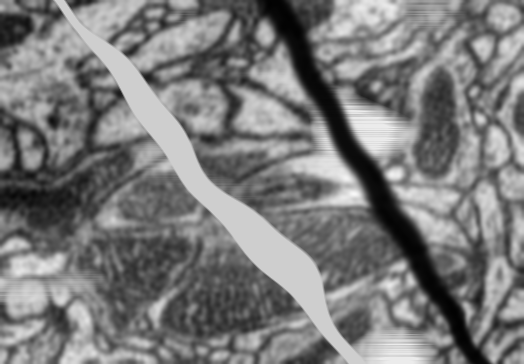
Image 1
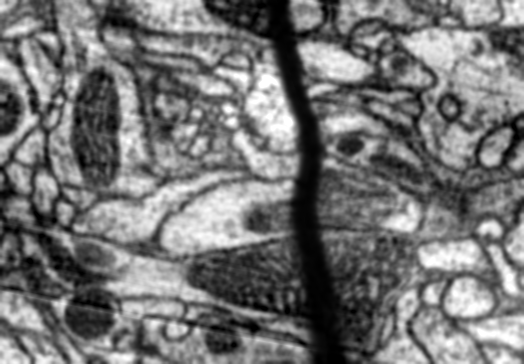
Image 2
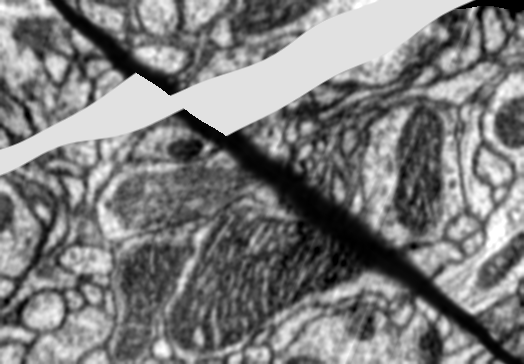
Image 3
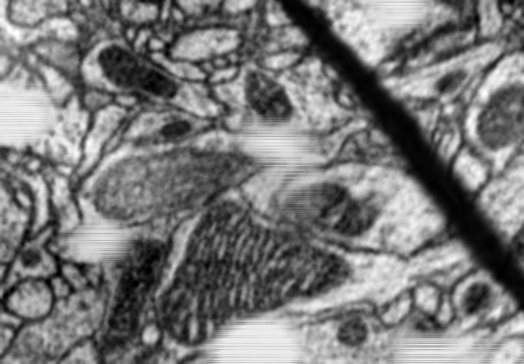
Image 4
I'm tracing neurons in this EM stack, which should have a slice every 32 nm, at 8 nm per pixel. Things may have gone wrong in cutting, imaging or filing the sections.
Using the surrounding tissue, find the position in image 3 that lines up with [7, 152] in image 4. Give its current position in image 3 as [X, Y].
[9, 135]

